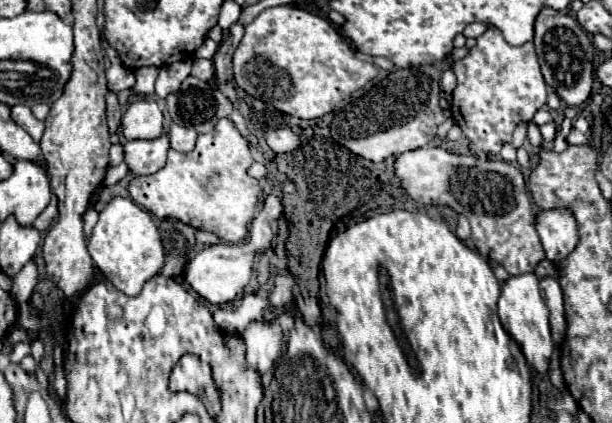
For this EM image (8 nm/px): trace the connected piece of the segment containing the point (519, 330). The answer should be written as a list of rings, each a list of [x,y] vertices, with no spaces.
[[[535,274],[511,276],[501,286],[501,296],[499,296],[497,308],[499,308],[499,318],[501,318],[503,328],[521,346],[527,362],[541,374],[549,372],[551,356],[553,356],[553,340],[551,340],[551,332],[549,332],[549,310],[539,292],[539,278]]]

